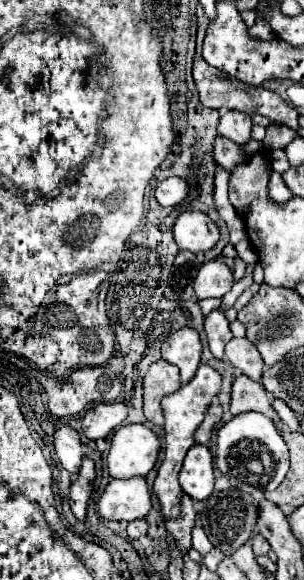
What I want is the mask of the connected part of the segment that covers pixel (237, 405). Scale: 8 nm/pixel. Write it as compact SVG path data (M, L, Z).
M237 376L233 382L233 394L231 394L231 414L237 416L241 412L261 412L265 416L269 416L275 426L279 428L279 432L283 432L281 426L281 418L277 416L277 412L271 406L271 398L267 396L263 384L249 380L247 376Z

